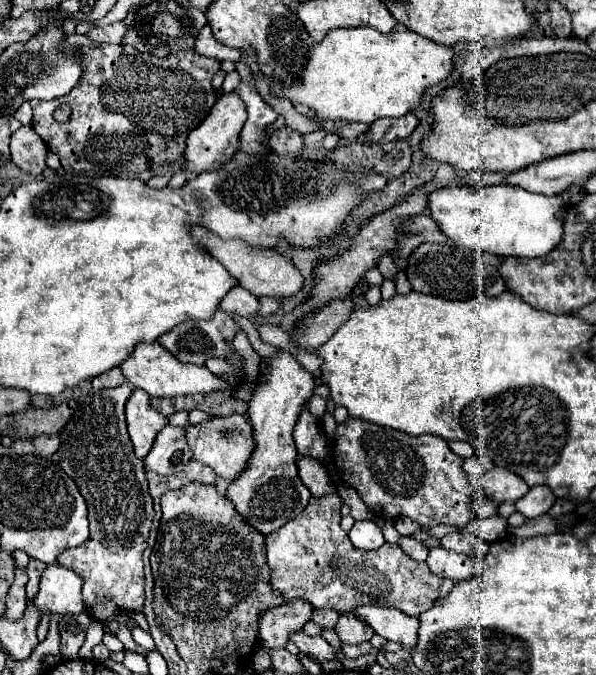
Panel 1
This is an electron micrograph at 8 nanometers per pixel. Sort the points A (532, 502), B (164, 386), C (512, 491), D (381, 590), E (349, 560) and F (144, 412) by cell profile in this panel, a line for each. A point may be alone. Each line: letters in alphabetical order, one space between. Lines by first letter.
A
B
C
D E
F

